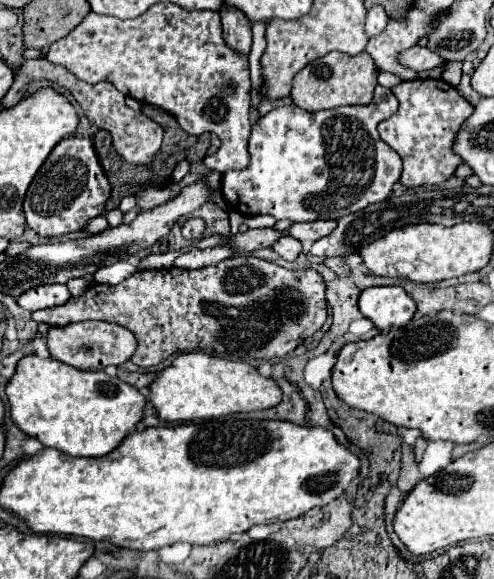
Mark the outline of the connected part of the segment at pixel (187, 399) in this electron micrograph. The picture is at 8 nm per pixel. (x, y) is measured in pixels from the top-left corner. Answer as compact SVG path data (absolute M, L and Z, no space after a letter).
M183 352L149 386L151 404L165 422L191 422L227 416L233 412L267 410L281 402L283 392L273 378L265 378L247 362L225 360L207 352Z

